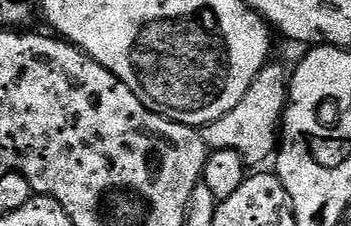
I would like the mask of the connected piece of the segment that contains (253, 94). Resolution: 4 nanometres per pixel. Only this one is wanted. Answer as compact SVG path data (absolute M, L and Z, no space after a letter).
M270 61L264 69L251 81L251 89L223 117L219 117L214 123L206 123L200 128L201 136L209 151L222 151L231 149L245 158L246 164L261 163L265 158L272 156L279 147L279 128L283 123L285 104L289 101L289 88L291 75L281 63Z

